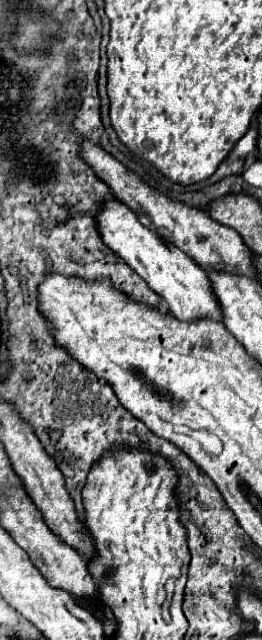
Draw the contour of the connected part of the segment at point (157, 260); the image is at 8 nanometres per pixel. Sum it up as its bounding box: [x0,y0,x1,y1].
[96,200,224,322]

